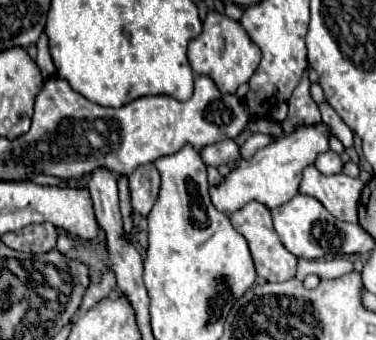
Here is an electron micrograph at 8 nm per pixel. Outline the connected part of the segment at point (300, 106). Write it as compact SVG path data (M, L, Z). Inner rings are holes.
M304 75L304 81L294 89L294 93L288 101L288 119L282 121L280 125L282 125L282 129L290 129L294 133L302 125L312 127L318 123L322 123L322 115L320 115L318 105L310 97L308 75Z

